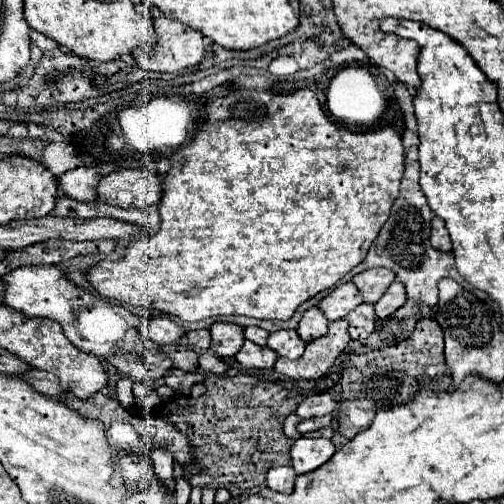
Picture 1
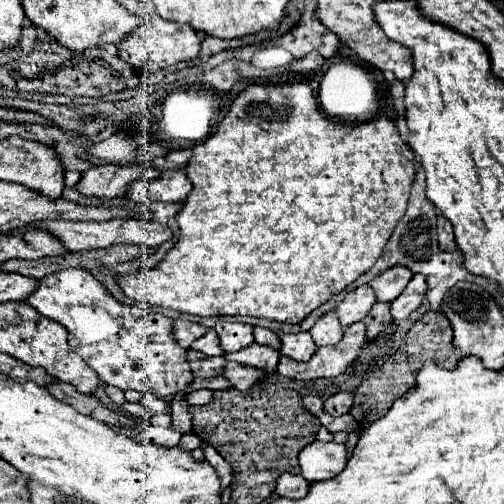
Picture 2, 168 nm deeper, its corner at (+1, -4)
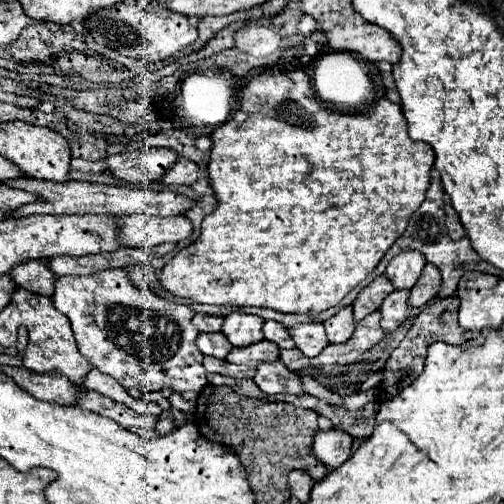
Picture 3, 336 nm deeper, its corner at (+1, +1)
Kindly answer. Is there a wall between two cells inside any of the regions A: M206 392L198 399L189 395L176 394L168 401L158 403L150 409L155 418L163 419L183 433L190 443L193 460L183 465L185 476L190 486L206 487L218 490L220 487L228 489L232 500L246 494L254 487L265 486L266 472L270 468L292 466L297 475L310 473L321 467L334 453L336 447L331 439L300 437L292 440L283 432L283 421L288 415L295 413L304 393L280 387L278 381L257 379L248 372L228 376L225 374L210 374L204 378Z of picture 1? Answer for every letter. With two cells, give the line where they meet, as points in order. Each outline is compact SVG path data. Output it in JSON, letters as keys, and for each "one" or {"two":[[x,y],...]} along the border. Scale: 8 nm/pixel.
{"A":{"two":[[294,440],[289,450],[291,465]]}}

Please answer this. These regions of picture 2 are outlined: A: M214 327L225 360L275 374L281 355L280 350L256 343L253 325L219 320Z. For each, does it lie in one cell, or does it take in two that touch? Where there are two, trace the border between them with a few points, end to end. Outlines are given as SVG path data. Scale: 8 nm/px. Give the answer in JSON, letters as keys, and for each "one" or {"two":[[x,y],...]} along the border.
{"A":{"two":[[254,342],[238,350],[224,353]]}}

